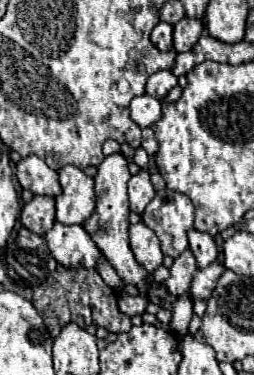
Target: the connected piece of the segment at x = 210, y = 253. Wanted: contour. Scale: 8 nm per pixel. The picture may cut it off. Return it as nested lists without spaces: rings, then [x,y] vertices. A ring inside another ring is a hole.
[[[190,230],[188,232],[188,242],[190,242],[190,250],[196,258],[198,268],[206,268],[208,264],[212,264],[218,256],[218,248],[216,242],[210,234],[198,232],[198,230]]]

